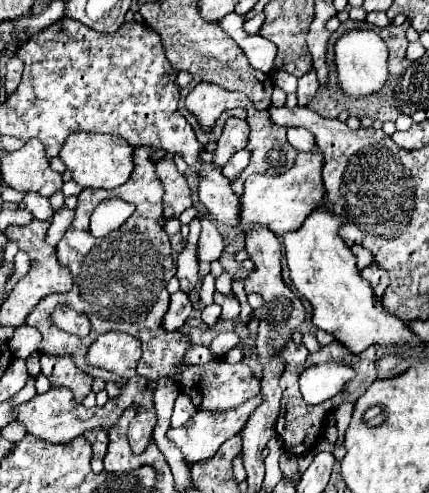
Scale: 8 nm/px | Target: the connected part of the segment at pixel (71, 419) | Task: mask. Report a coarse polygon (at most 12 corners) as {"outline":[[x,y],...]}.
{"outline":[[127,379],[105,407],[85,409],[65,387],[17,407],[27,433],[67,443],[137,407],[129,445],[143,453],[157,423],[155,383]]}

